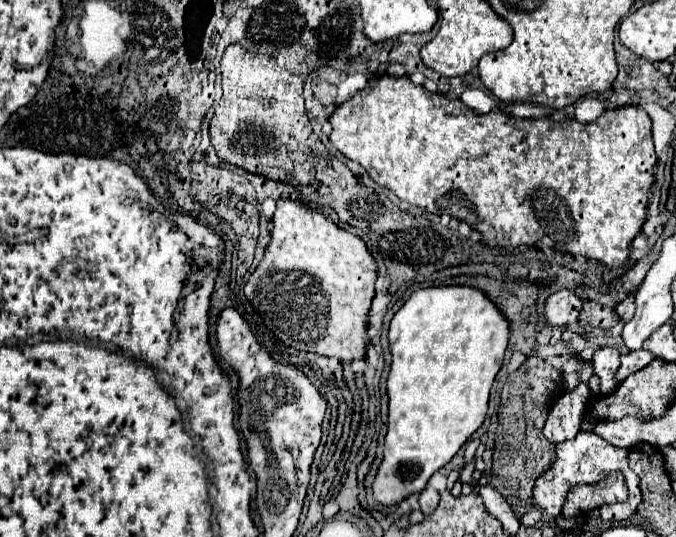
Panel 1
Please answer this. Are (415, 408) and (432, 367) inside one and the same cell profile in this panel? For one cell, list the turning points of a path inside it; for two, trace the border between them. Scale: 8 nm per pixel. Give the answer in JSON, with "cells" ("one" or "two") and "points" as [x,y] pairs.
{"cells":"one","points":[[421,388]]}

